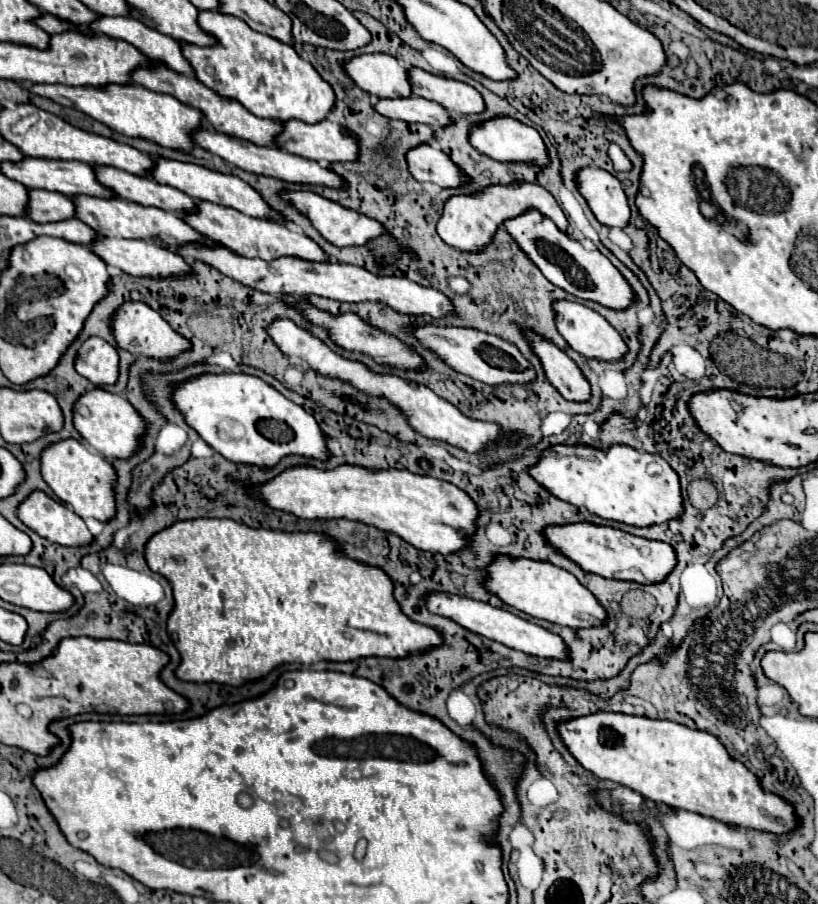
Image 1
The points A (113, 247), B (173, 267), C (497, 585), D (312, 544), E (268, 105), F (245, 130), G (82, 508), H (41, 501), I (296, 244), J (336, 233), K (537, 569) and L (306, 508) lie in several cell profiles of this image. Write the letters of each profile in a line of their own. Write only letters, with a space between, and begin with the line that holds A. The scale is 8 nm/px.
A B
C K
D
E
F
G
H
I
J
L

